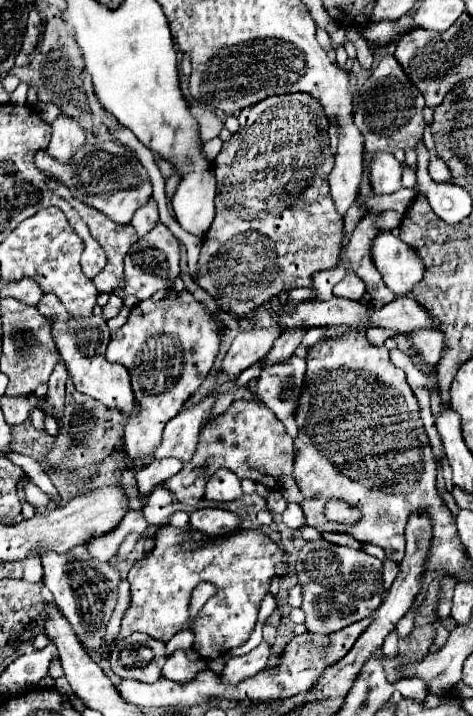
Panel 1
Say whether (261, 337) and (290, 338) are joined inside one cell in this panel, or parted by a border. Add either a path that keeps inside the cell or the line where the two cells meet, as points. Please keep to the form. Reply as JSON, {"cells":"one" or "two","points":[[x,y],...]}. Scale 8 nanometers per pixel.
{"cells":"two","points":[[263,358],[264,356],[266,356],[266,354],[268,354],[268,352],[270,352],[270,350],[274,347],[274,344],[280,339],[283,329]]}

